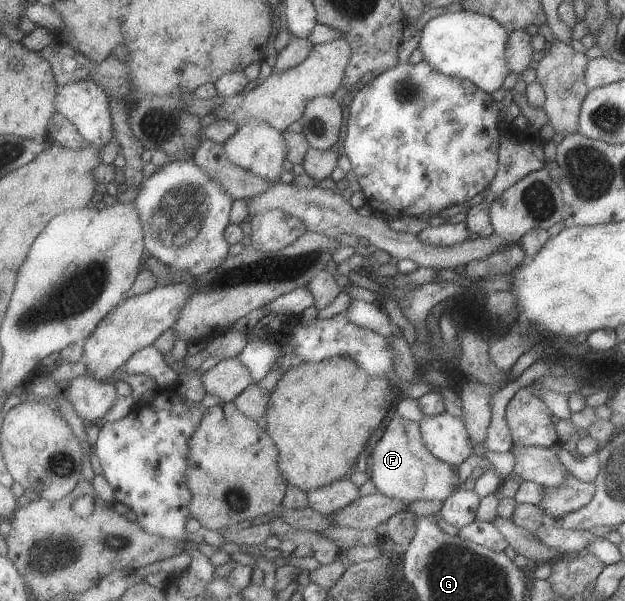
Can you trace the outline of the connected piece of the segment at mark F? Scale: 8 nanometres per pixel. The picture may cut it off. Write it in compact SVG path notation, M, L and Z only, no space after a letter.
M396 415L389 420L389 424L385 426L385 432L381 434L379 441L373 446L371 450L371 470L367 471L369 478L376 487L376 491L384 496L403 500L407 503L414 501L433 501L443 503L452 493L453 486L461 488L456 485L457 474L451 471L451 466L445 462L434 458L422 444L418 424L414 421L404 420Z

